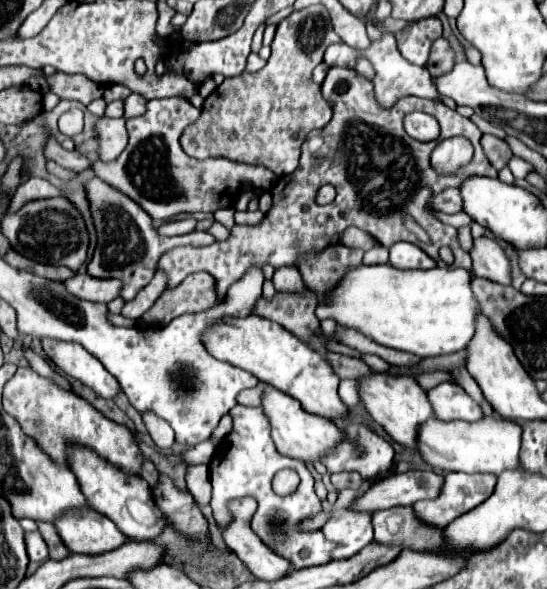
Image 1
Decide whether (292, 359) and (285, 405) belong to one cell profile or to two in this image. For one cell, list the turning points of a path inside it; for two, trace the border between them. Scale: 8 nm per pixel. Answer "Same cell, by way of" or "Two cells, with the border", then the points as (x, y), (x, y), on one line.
Two cells, with the border (267, 385), (277, 388), (280, 392), (292, 396), (292, 398), (296, 398), (306, 412), (333, 420)

